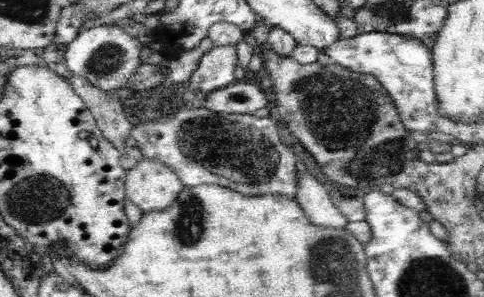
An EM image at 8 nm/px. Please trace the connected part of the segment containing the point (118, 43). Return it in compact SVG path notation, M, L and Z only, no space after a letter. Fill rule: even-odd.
M104 24L84 31L66 46L65 60L72 75L83 76L91 85L104 92L123 89L127 81L133 79L143 64L141 54L146 41L142 35L136 36L116 24Z

